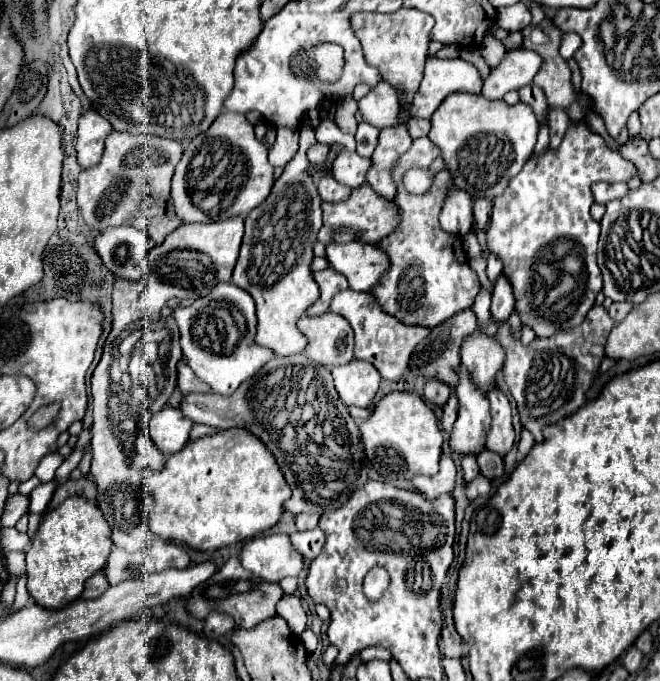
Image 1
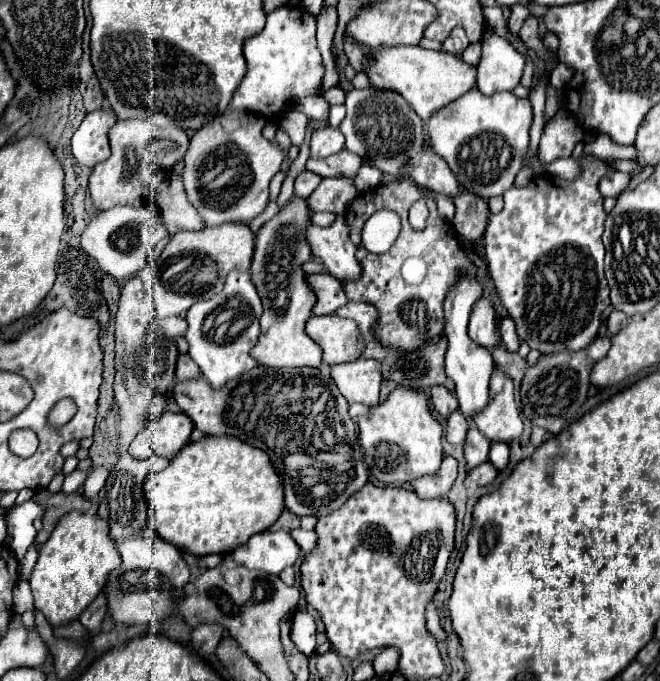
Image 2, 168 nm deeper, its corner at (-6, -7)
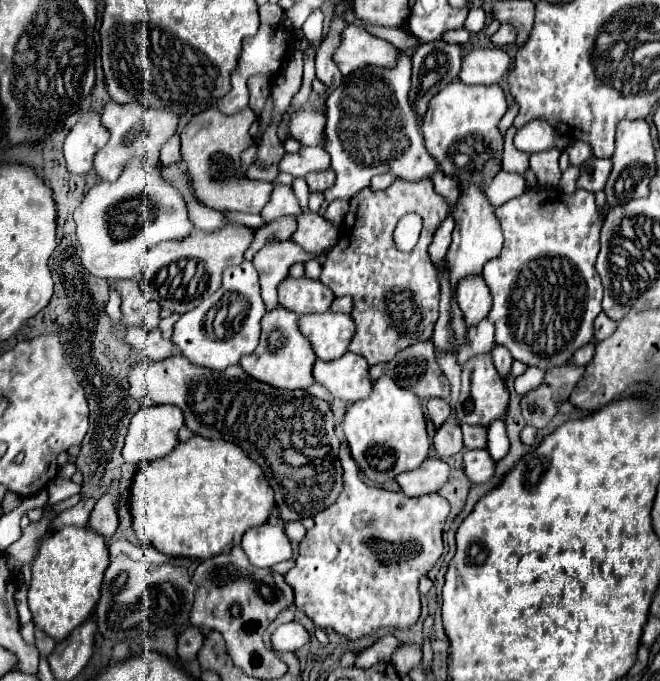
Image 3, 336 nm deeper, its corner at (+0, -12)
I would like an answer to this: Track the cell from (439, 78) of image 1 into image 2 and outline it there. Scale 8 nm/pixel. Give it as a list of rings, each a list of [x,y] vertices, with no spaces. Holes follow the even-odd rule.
[[[384,45],[372,49],[368,57],[362,57],[360,71],[368,75],[374,87],[392,87],[400,91],[424,121],[428,121],[436,109],[476,87],[476,69],[472,65],[444,51],[430,51],[420,45]]]

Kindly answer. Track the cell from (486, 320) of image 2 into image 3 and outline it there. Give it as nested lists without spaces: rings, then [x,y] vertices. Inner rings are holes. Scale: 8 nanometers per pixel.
[[[482,276],[462,280],[456,290],[456,300],[468,328],[480,324],[490,310],[490,290],[486,288]]]

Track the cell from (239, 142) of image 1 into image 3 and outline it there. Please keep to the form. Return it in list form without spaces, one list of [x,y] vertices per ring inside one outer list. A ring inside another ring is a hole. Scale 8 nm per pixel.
[[[210,108],[202,114],[192,116],[188,126],[180,134],[182,142],[182,164],[192,180],[192,192],[200,204],[204,204],[204,190],[214,192],[210,206],[218,212],[248,212],[260,214],[264,204],[270,198],[272,184],[264,180],[250,180],[240,174],[242,152],[252,146],[252,136],[248,134],[256,114],[250,108],[244,108],[232,116],[222,114],[216,108]]]

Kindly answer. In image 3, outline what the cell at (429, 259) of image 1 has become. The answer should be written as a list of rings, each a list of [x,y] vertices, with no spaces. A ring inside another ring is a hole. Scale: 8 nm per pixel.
[[[396,178],[386,190],[374,192],[364,188],[358,196],[350,198],[350,210],[340,222],[338,246],[326,254],[320,282],[338,298],[352,296],[356,336],[350,352],[364,356],[368,364],[390,362],[402,348],[430,340],[434,334],[440,302],[440,270],[430,260],[428,246],[446,216],[446,202],[434,192],[432,180],[404,182]],[[408,212],[420,212],[424,228],[414,250],[400,252],[392,240],[392,232]]]

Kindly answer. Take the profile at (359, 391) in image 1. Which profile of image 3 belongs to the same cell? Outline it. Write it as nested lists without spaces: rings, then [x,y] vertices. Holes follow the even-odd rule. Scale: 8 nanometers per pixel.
[[[346,352],[338,360],[316,360],[312,372],[316,382],[322,384],[334,398],[354,404],[358,400],[366,400],[366,396],[372,392],[368,368],[366,358]]]

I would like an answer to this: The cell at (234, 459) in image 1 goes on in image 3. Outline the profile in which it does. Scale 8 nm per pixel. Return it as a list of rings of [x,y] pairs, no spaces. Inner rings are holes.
[[[192,436],[168,456],[146,462],[130,488],[130,512],[139,540],[170,556],[206,560],[230,552],[248,528],[266,524],[272,510],[274,492],[262,468],[236,444],[202,436]]]

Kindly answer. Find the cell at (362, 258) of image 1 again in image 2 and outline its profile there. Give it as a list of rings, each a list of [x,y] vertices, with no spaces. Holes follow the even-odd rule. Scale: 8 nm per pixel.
[[[338,215],[328,227],[318,227],[312,223],[306,233],[312,257],[322,259],[324,267],[340,281],[356,279],[356,275],[360,275],[360,265],[354,257],[354,243],[348,235],[350,231],[342,215]]]

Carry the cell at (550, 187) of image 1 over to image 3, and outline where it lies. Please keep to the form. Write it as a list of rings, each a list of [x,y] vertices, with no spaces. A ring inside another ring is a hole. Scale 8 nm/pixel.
[[[534,187],[518,196],[518,198],[512,198],[508,202],[504,202],[502,206],[498,206],[496,210],[496,218],[498,218],[498,224],[502,228],[502,234],[504,234],[504,246],[502,246],[502,252],[488,260],[486,262],[486,268],[482,272],[484,280],[486,280],[486,286],[490,288],[490,294],[492,294],[492,308],[488,312],[488,320],[494,322],[496,326],[496,344],[502,344],[510,350],[512,358],[514,360],[520,360],[528,366],[538,366],[538,368],[552,368],[552,366],[560,366],[560,364],[566,364],[570,360],[570,356],[574,356],[574,352],[588,344],[590,338],[594,336],[592,334],[592,324],[594,324],[594,318],[602,312],[602,284],[600,284],[600,276],[594,268],[596,264],[596,256],[598,256],[598,250],[600,250],[600,240],[598,240],[598,234],[600,234],[600,228],[602,228],[602,214],[598,212],[596,204],[594,204],[594,194],[592,192],[586,192],[586,190],[576,190],[574,194],[566,196],[562,194],[560,190],[545,190],[546,202],[541,204],[541,187]]]

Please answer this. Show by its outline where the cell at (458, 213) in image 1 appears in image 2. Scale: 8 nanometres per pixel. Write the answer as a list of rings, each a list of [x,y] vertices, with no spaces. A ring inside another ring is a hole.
[[[392,89],[348,91],[344,107],[346,107],[346,117],[340,123],[340,131],[346,137],[344,149],[350,153],[356,153],[362,159],[362,163],[372,165],[372,167],[376,167],[388,175],[406,175],[406,177],[414,179],[418,185],[428,187],[436,195],[446,195],[452,199],[452,195],[460,193],[460,185],[458,185],[454,173],[450,171],[448,163],[440,155],[430,153],[432,145],[428,143],[428,133],[426,133],[424,121],[418,117],[418,113],[410,107],[410,103],[398,91],[392,91]]]

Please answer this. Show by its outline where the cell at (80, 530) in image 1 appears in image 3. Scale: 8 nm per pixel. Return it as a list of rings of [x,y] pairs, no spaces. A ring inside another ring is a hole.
[[[70,526],[46,536],[32,562],[32,580],[28,588],[28,606],[34,624],[56,642],[64,640],[92,614],[100,598],[100,584],[108,564],[110,554],[106,540],[88,526]]]

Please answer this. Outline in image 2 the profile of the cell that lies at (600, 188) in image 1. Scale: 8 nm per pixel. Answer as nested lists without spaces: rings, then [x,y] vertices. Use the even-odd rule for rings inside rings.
[[[612,171],[600,179],[598,189],[600,189],[602,197],[618,197],[628,183],[630,183],[630,177],[626,173]]]

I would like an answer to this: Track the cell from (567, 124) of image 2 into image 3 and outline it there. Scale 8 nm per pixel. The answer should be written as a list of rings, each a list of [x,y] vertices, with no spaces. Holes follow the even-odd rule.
[[[550,148],[546,152],[534,152],[532,154],[532,168],[538,176],[538,184],[542,188],[554,190],[558,186],[560,180],[560,168],[558,168],[558,158],[560,158],[562,150],[558,148]]]

